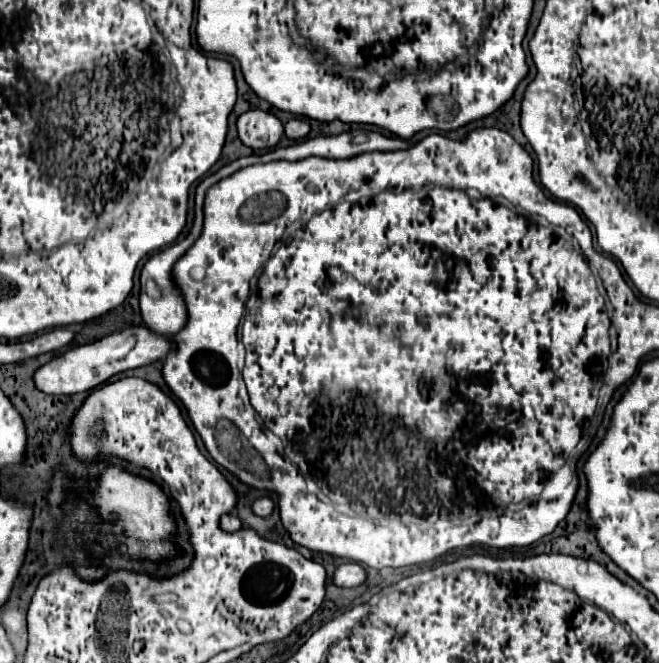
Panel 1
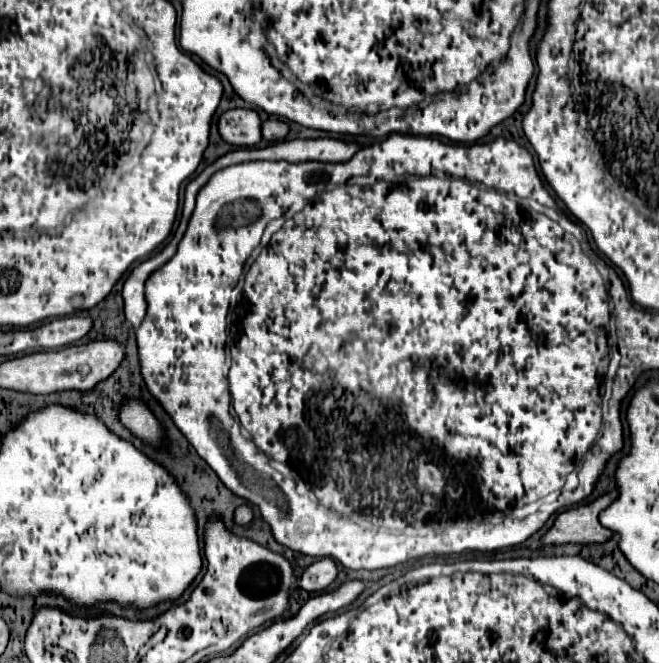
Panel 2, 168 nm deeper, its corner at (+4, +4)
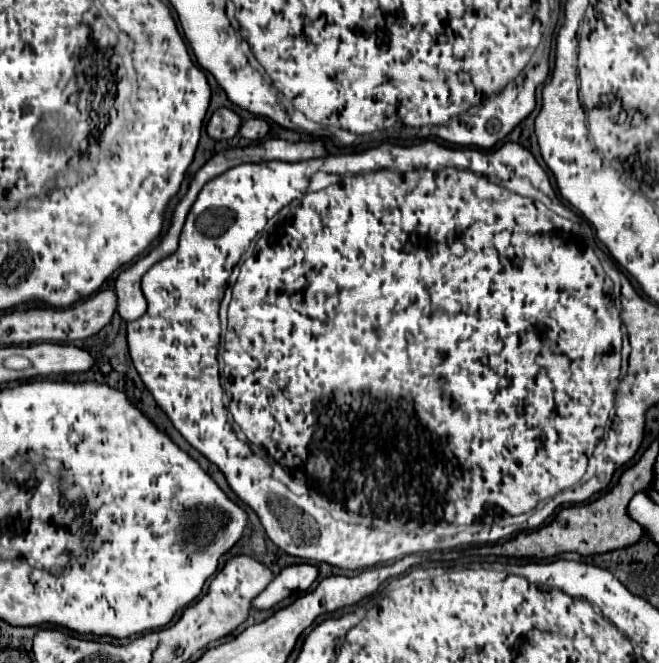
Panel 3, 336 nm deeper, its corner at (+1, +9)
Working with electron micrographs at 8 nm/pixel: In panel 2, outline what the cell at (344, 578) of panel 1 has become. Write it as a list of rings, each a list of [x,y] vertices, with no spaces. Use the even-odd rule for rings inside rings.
[[[321,558],[319,562],[311,564],[305,570],[305,574],[299,580],[299,586],[307,592],[323,592],[325,588],[329,588],[335,582],[337,574],[339,574],[339,570],[337,570],[335,560]]]

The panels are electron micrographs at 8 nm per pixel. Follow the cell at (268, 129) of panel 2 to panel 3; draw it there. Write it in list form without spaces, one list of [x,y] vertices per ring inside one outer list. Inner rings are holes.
[[[254,117],[254,119],[242,121],[238,133],[240,133],[240,137],[244,137],[244,139],[258,141],[258,139],[264,139],[264,137],[268,135],[268,131],[270,131],[268,123],[266,123],[264,119],[260,119],[260,117]]]

